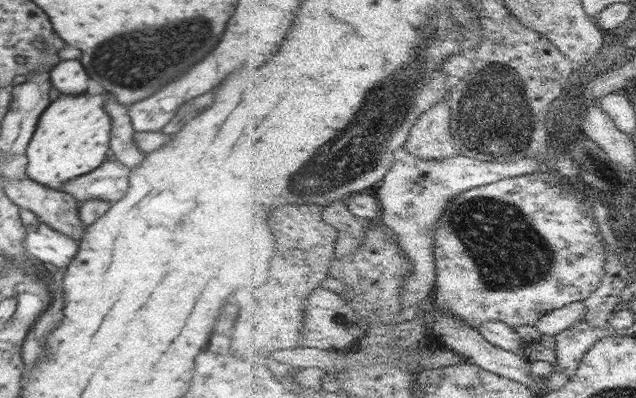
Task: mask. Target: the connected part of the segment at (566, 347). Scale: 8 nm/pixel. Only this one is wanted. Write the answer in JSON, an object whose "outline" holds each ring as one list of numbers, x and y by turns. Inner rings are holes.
{"outline":[[586,319,575,324,570,330,560,333,556,336,556,349,561,373,568,375,569,380,573,379,588,351,597,345,601,338,617,333,617,329,612,326,607,329,598,328]]}

